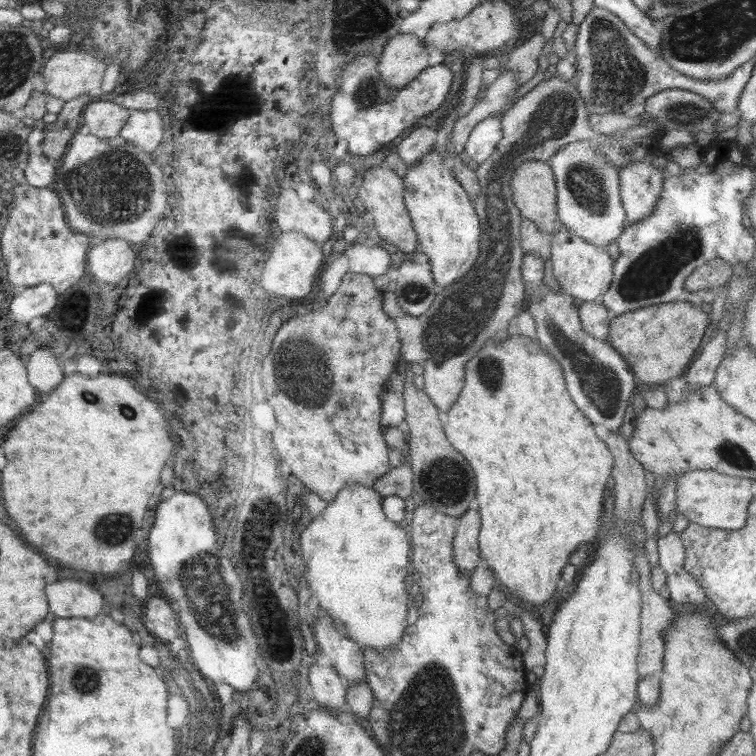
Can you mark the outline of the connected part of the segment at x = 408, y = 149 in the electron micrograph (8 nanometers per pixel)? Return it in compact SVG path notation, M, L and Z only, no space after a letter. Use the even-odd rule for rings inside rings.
M423 126L412 130L409 136L400 141L396 151L399 157L410 166L436 149L435 144L436 130Z

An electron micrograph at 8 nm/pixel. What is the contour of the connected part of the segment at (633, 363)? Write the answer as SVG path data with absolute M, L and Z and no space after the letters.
M683 299L639 308L612 317L607 342L630 365L638 381L663 386L668 379L686 373L696 348L700 346L709 326L709 314L702 308Z

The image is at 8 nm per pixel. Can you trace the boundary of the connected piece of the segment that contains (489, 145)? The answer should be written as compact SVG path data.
M489 116L472 129L465 144L465 152L477 163L484 162L494 152L502 135L500 116Z

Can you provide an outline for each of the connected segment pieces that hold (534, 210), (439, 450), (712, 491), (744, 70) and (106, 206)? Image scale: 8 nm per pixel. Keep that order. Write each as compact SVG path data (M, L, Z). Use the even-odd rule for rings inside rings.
M529 160L522 162L510 179L514 204L523 217L532 220L541 233L555 235L563 224L556 212L556 185L552 167L544 161Z
M408 372L405 377L404 402L406 424L410 432L409 449L414 474L413 490L422 499L421 504L429 505L436 512L459 519L469 509L476 506L476 486L474 486L474 472L470 463L462 457L450 444L443 431L443 424L438 419L439 408L423 391L416 389L412 383L414 374Z
M712 470L689 471L678 476L676 480L676 513L682 513L689 522L694 522L708 528L722 529L725 531L740 530L748 519L748 506L753 501L754 494L750 491L752 481L748 478L726 476Z
M594 8L584 17L576 35L576 56L572 57L576 68L572 80L582 100L586 102L589 115L604 115L610 112L625 114L638 104L644 104L653 94L668 89L682 89L695 92L708 99L716 111L720 111L719 128L733 128L741 118L734 114L734 107L751 77L755 57L740 66L723 79L715 81L696 80L672 68L654 50L646 46L640 38L623 24L616 14L604 8Z
M76 131L57 166L52 188L58 193L67 223L74 231L82 235L98 236L102 240L122 238L126 242L142 242L150 236L150 228L154 228L154 220L158 220L158 196L166 192L166 178L144 150L132 146L120 135L102 139Z

